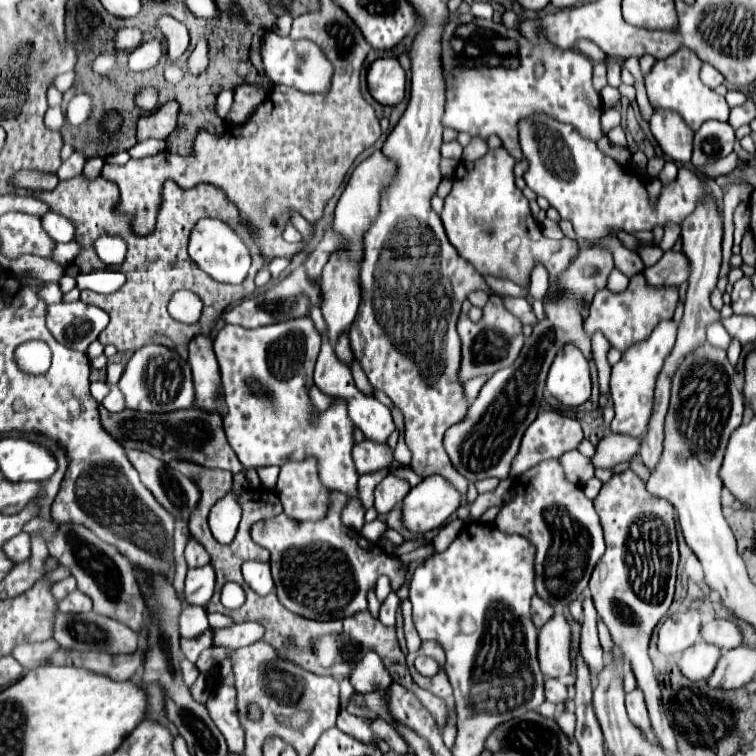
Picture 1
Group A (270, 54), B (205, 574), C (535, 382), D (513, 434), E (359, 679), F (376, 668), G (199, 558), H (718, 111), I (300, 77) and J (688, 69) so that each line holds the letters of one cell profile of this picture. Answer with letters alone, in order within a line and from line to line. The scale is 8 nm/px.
A I
B
C D
E F
G
H J

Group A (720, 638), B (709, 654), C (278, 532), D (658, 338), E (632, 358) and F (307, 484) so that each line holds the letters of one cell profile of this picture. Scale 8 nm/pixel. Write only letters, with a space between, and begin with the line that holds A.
A
B
C
D E
F

